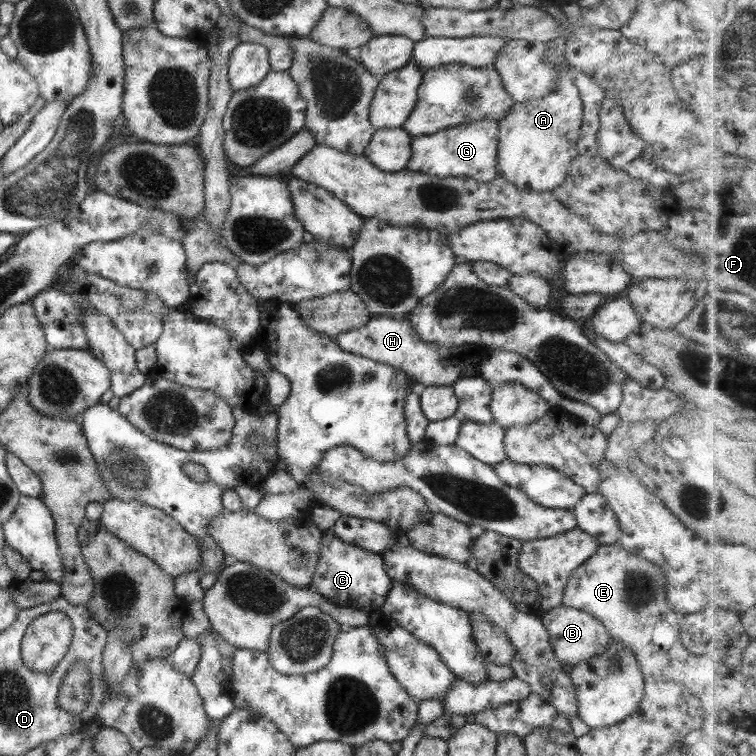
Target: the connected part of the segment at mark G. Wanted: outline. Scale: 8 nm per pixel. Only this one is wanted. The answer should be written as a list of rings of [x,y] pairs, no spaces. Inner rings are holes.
[[[478,120],[446,128],[429,135],[413,137],[411,159],[407,169],[438,176],[438,178],[470,177],[480,183],[490,183],[499,176],[497,173],[499,145],[498,121]]]

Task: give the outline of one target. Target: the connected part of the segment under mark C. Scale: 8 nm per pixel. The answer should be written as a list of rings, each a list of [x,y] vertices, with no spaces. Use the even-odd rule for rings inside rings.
[[[332,529],[323,532],[320,559],[309,587],[312,592],[319,593],[325,600],[337,606],[372,612],[379,611],[384,605],[392,584],[393,580],[388,576],[380,555],[340,541]]]

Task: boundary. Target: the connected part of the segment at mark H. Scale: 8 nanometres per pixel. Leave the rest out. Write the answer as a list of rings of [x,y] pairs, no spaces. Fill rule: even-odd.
[[[386,316],[372,317],[368,325],[343,332],[332,337],[332,340],[346,352],[368,357],[370,360],[401,370],[406,376],[411,376],[421,388],[451,387],[457,379],[478,377],[479,366],[482,359],[487,356],[487,349],[481,343],[464,343],[439,348],[432,342],[420,340],[408,320],[398,321]]]

